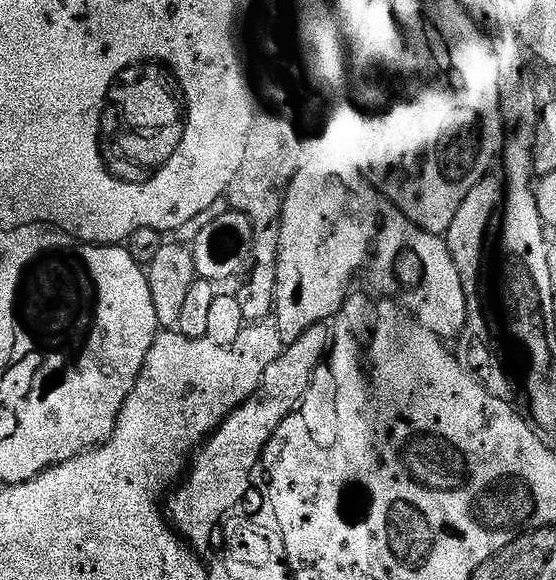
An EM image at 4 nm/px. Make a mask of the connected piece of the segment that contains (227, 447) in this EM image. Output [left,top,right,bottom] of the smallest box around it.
[165,323,329,543]

